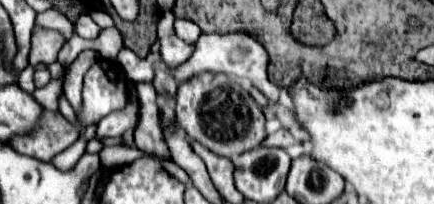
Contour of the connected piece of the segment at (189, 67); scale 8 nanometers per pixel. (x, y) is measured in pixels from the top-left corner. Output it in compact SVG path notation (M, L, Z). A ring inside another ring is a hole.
M211 33L205 37L199 37L195 53L181 65L173 67L173 77L175 81L185 81L185 75L199 75L201 71L219 71L219 73L227 73L239 79L249 79L257 89L261 89L265 93L265 97L269 101L279 101L279 89L269 81L267 77L267 65L269 65L269 55L263 49L263 45L259 41L255 41L253 37L249 37L247 33Z

